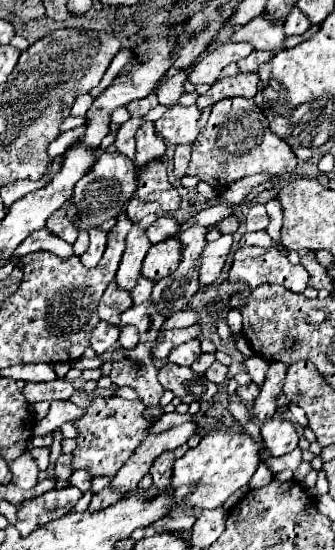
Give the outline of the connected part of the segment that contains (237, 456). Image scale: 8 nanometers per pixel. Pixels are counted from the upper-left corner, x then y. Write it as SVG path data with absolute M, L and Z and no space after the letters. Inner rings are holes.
M228 429L228 431L208 433L202 437L198 447L188 449L184 457L176 459L170 487L178 487L184 483L198 483L196 493L184 499L184 505L192 505L198 509L220 507L224 499L228 499L228 495L250 483L252 475L260 465L260 449L262 445L242 431Z

